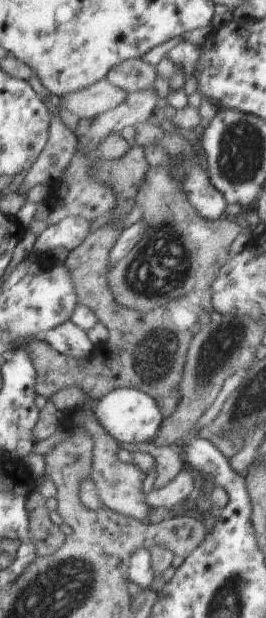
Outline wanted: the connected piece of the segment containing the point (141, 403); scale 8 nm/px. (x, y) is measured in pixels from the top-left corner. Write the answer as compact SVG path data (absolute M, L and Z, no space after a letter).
M115 388L99 399L93 411L105 431L122 443L150 441L160 430L163 421L161 409L155 399L139 388Z

